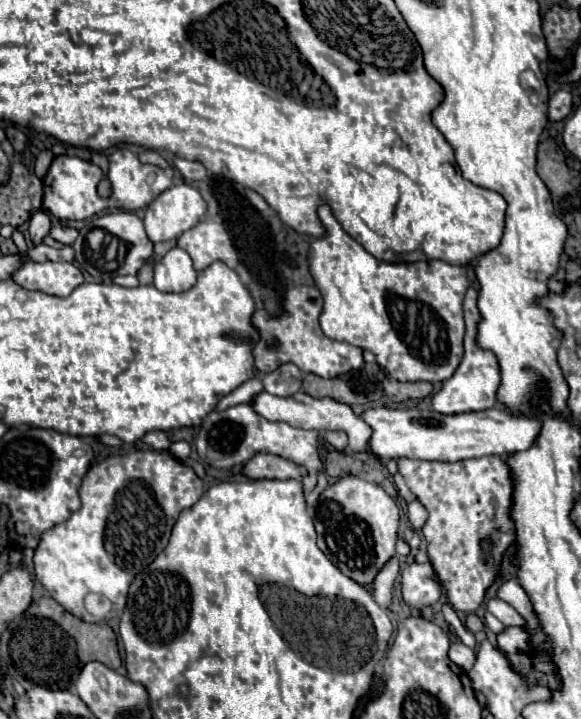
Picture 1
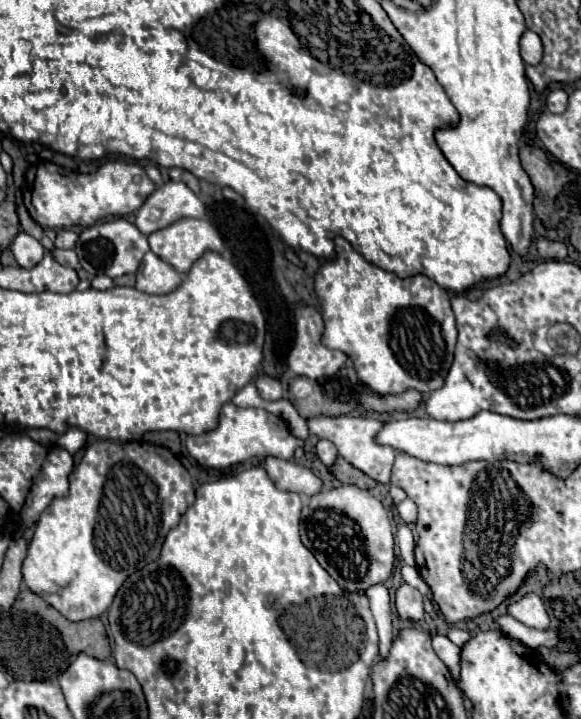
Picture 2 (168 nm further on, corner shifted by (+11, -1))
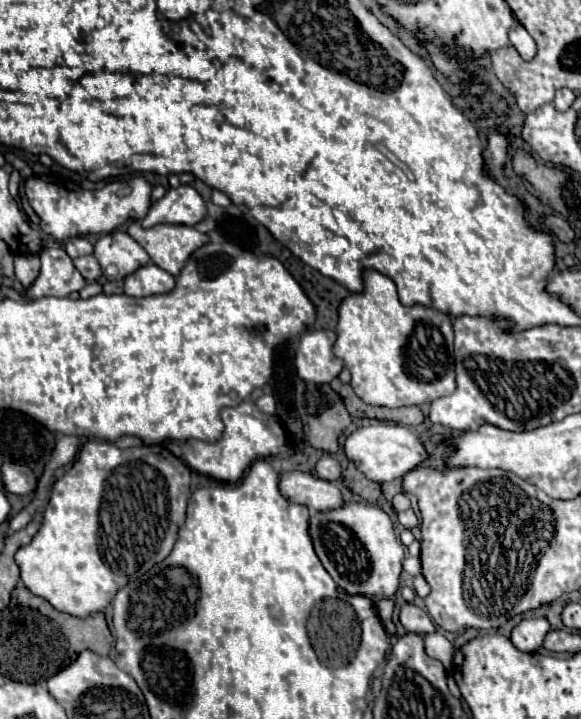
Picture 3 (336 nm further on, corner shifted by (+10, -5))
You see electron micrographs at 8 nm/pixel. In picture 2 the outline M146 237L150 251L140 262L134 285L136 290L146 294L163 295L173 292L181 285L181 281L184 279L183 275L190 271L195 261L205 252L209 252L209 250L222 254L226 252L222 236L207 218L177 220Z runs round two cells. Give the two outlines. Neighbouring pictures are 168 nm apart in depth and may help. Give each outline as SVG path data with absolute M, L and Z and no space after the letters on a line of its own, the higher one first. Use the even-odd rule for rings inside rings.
M185 218L177 220L177 222L173 222L173 224L169 224L169 226L161 228L161 230L156 230L156 232L152 232L146 237L150 251L153 251L164 262L171 264L182 276L190 271L195 261L200 256L203 256L205 252L209 252L209 250L222 254L226 252L222 236L207 218Z
M148 251L136 273L136 290L152 295L163 295L173 292L184 279L171 264L164 262L153 251Z

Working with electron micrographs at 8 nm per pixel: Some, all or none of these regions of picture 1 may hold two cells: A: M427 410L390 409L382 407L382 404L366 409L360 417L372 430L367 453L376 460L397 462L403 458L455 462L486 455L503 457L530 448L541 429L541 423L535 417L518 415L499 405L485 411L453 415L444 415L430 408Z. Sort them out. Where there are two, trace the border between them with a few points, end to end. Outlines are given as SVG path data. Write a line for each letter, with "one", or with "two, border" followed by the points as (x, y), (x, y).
A: one

